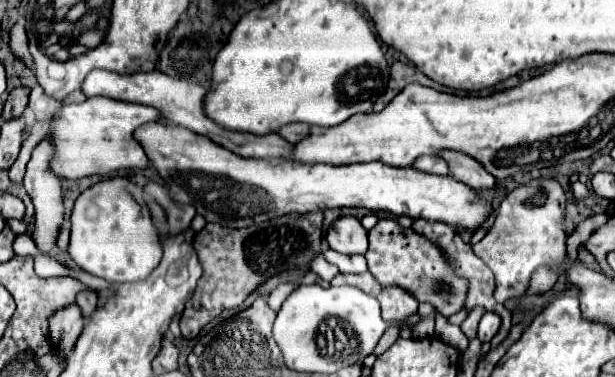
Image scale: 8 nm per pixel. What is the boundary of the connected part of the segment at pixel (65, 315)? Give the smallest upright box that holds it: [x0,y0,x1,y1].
[48,303,84,361]

